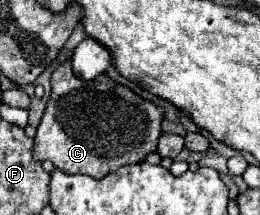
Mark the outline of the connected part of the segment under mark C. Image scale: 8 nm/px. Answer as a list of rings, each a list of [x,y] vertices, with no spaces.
[[[69,60],[61,62],[51,74],[51,96],[33,138],[35,160],[51,160],[65,174],[87,174],[99,180],[117,166],[143,162],[147,154],[157,152],[165,112],[133,90],[117,86],[107,74],[81,80],[73,76]]]

